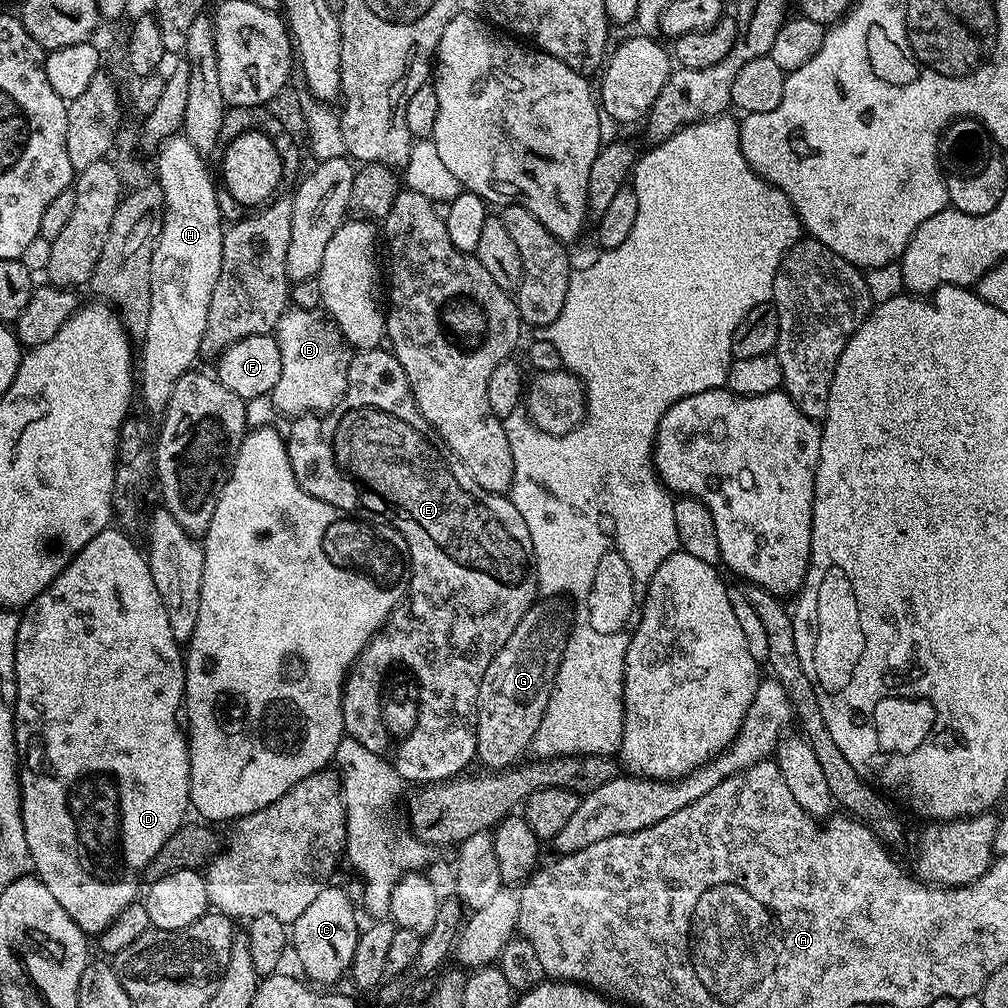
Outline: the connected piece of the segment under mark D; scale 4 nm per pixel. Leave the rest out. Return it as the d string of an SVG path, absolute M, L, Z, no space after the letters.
M115 526L94 534L94 538L90 538L90 542L86 542L86 546L82 546L82 550L56 575L54 582L27 604L19 622L16 631L16 703L12 721L20 777L20 814L26 846L30 850L35 875L44 883L46 890L54 894L58 906L62 906L62 910L74 918L85 934L99 934L105 926L114 922L114 918L118 918L118 914L122 914L122 910L126 910L126 906L137 903L141 881L128 876L128 872L143 873L154 854L166 846L166 838L178 831L181 824L185 823L187 816L184 815L190 812L190 754L185 729L181 721L180 724L176 721L176 715L181 715L184 703L182 648L170 634L166 610L162 606L162 598L158 598L145 553L141 549L139 552L135 542Z

